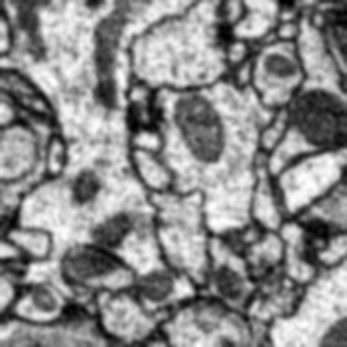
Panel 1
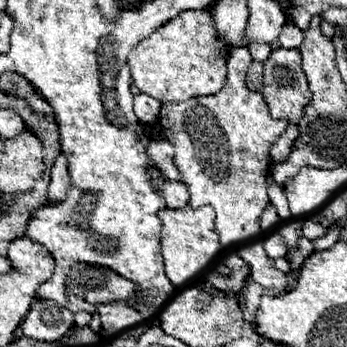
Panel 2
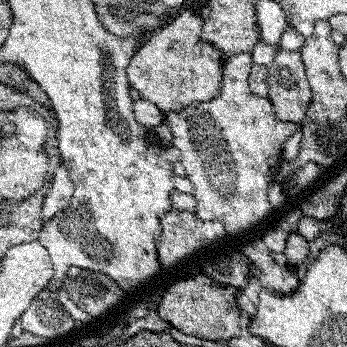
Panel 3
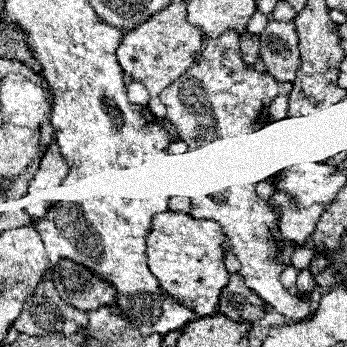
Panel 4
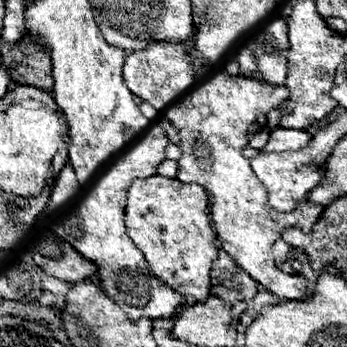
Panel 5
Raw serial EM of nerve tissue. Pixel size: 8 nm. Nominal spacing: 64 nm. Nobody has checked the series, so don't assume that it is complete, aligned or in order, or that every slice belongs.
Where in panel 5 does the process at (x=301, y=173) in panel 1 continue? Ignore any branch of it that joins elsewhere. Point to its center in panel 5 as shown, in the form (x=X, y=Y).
(x=282, y=139)

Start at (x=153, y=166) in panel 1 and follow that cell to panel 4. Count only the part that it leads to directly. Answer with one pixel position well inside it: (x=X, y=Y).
(x=182, y=204)

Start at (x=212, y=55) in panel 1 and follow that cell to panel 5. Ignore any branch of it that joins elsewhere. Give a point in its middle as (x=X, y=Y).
(x=163, y=78)

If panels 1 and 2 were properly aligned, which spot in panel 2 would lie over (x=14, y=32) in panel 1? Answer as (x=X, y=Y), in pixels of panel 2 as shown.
(x=17, y=38)

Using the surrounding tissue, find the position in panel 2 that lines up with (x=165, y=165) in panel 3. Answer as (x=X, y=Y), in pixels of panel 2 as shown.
(x=164, y=161)

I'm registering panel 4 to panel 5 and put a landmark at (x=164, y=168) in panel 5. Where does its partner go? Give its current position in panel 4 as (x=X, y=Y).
(x=181, y=205)

